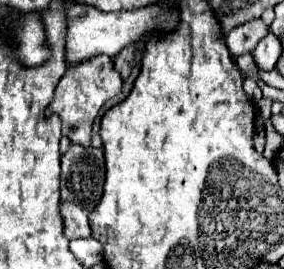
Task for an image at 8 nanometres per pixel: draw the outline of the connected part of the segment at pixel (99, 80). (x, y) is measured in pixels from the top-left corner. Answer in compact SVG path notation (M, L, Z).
M98 55L92 59L86 59L76 65L66 65L66 73L58 81L54 89L54 99L48 105L48 113L58 113L62 119L62 133L72 141L80 145L90 145L90 131L92 123L100 111L100 107L114 95L118 95L122 89L122 77L114 69L114 63L108 55Z

